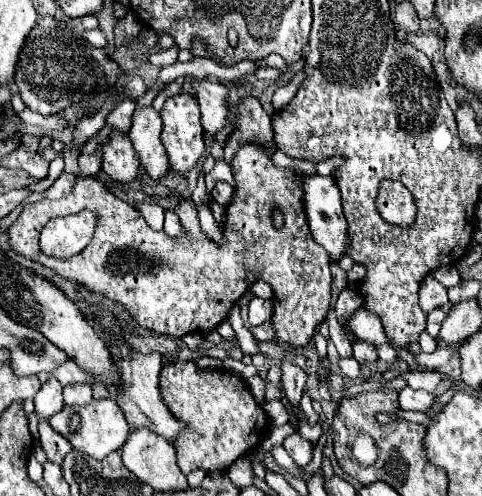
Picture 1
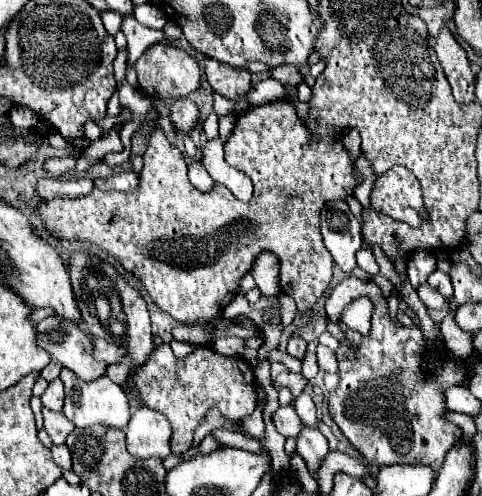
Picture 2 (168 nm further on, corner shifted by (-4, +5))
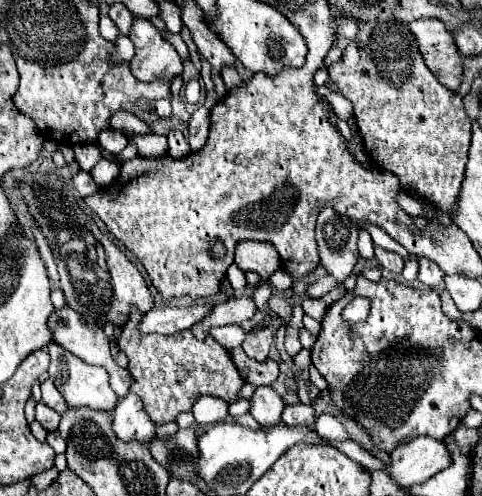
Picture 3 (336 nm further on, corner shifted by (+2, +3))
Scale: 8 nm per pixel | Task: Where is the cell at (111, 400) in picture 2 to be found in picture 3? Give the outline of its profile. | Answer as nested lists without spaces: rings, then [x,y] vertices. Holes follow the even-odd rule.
[[[57,344],[47,346],[51,354],[51,364],[49,364],[49,378],[53,380],[55,388],[63,394],[65,402],[69,408],[91,408],[91,410],[103,410],[103,412],[113,412],[117,406],[117,394],[109,386],[109,374],[105,368],[89,366],[81,360],[77,360],[73,354],[57,348]]]

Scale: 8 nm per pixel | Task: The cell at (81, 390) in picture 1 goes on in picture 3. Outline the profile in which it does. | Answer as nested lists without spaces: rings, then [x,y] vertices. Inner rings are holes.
[[[63,306],[61,310],[55,310],[55,312],[49,316],[49,330],[51,330],[51,334],[53,334],[53,342],[55,342],[55,344],[59,344],[61,348],[65,348],[65,350],[71,352],[73,356],[81,358],[85,364],[107,368],[111,384],[117,386],[117,396],[119,396],[119,398],[123,398],[123,396],[129,392],[129,376],[127,376],[127,372],[125,372],[123,368],[119,368],[119,366],[113,362],[113,358],[111,358],[111,354],[109,354],[109,338],[105,336],[103,328],[87,324],[87,322],[81,318],[81,314],[77,314],[75,310]]]

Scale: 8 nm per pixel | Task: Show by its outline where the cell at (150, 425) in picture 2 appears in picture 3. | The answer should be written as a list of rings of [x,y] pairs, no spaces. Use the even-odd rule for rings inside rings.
[[[131,392],[113,410],[113,430],[123,442],[151,442],[155,438],[155,424],[145,412],[141,398]]]

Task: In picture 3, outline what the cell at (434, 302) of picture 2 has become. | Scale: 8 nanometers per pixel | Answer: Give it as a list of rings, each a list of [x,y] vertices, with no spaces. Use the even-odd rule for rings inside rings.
[[[415,258],[405,260],[405,268],[403,268],[401,276],[403,276],[409,284],[417,284],[417,260],[415,260]]]

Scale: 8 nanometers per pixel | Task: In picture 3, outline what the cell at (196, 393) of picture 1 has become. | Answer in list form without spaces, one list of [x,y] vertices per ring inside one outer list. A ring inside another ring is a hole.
[[[133,312],[129,322],[125,324],[121,338],[119,338],[119,350],[127,356],[127,372],[131,378],[129,392],[137,394],[147,414],[157,424],[169,424],[175,422],[181,412],[189,412],[191,406],[201,396],[215,396],[225,400],[227,404],[233,404],[239,400],[239,390],[243,386],[243,378],[237,372],[229,352],[215,342],[211,336],[205,340],[195,340],[189,330],[163,336],[163,334],[139,334],[137,324],[141,320],[139,312]]]

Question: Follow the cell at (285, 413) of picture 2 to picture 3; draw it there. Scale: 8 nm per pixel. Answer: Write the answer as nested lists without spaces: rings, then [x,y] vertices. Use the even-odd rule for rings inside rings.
[[[259,386],[251,398],[251,416],[261,426],[279,424],[283,408],[285,408],[285,402],[281,402],[281,396],[269,386]]]

